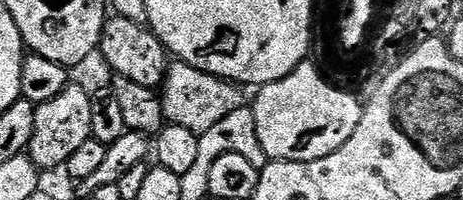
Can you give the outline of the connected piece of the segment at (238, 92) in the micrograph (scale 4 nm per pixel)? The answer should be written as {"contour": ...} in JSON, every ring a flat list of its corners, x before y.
{"contour":[[172,61,167,68,167,78,161,87,163,117,170,125,189,128,189,132,200,135,209,132,213,124,225,120,229,112,245,105,244,91,236,83,226,82,203,70,193,68,188,62]]}

